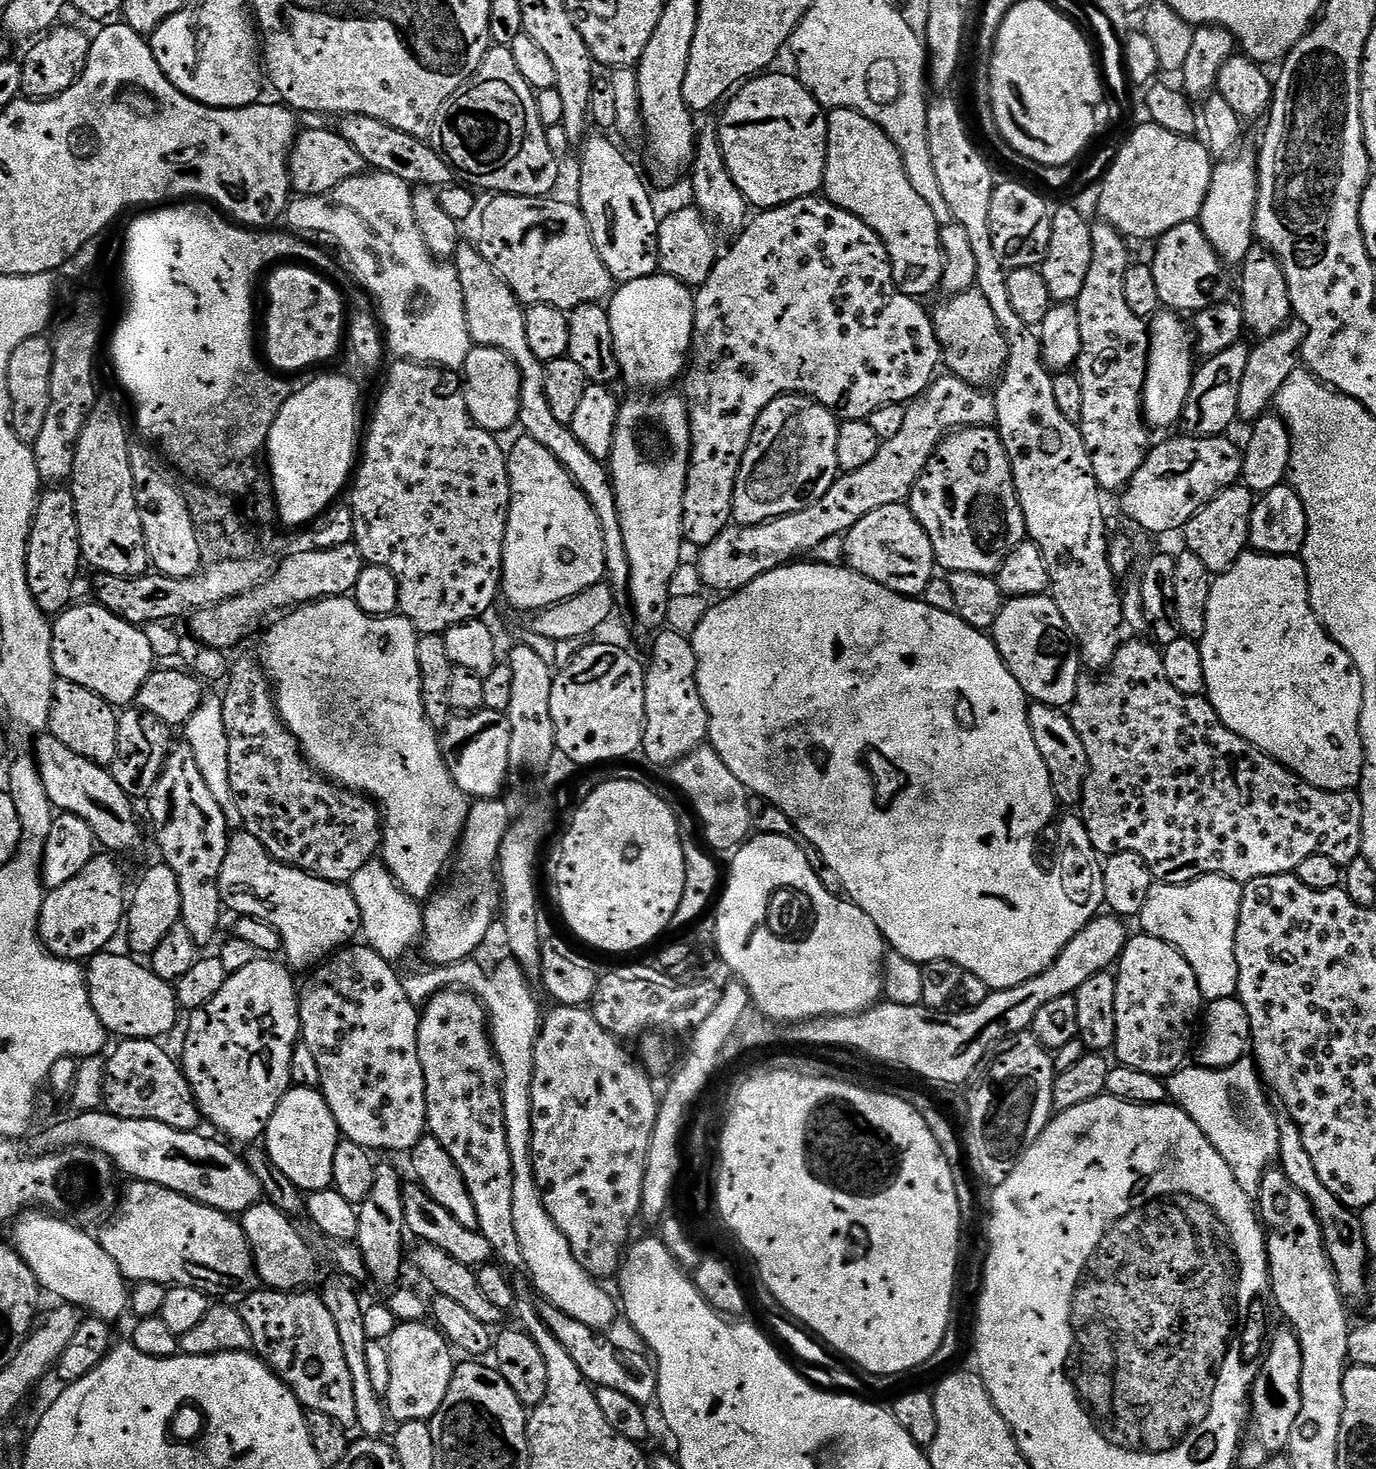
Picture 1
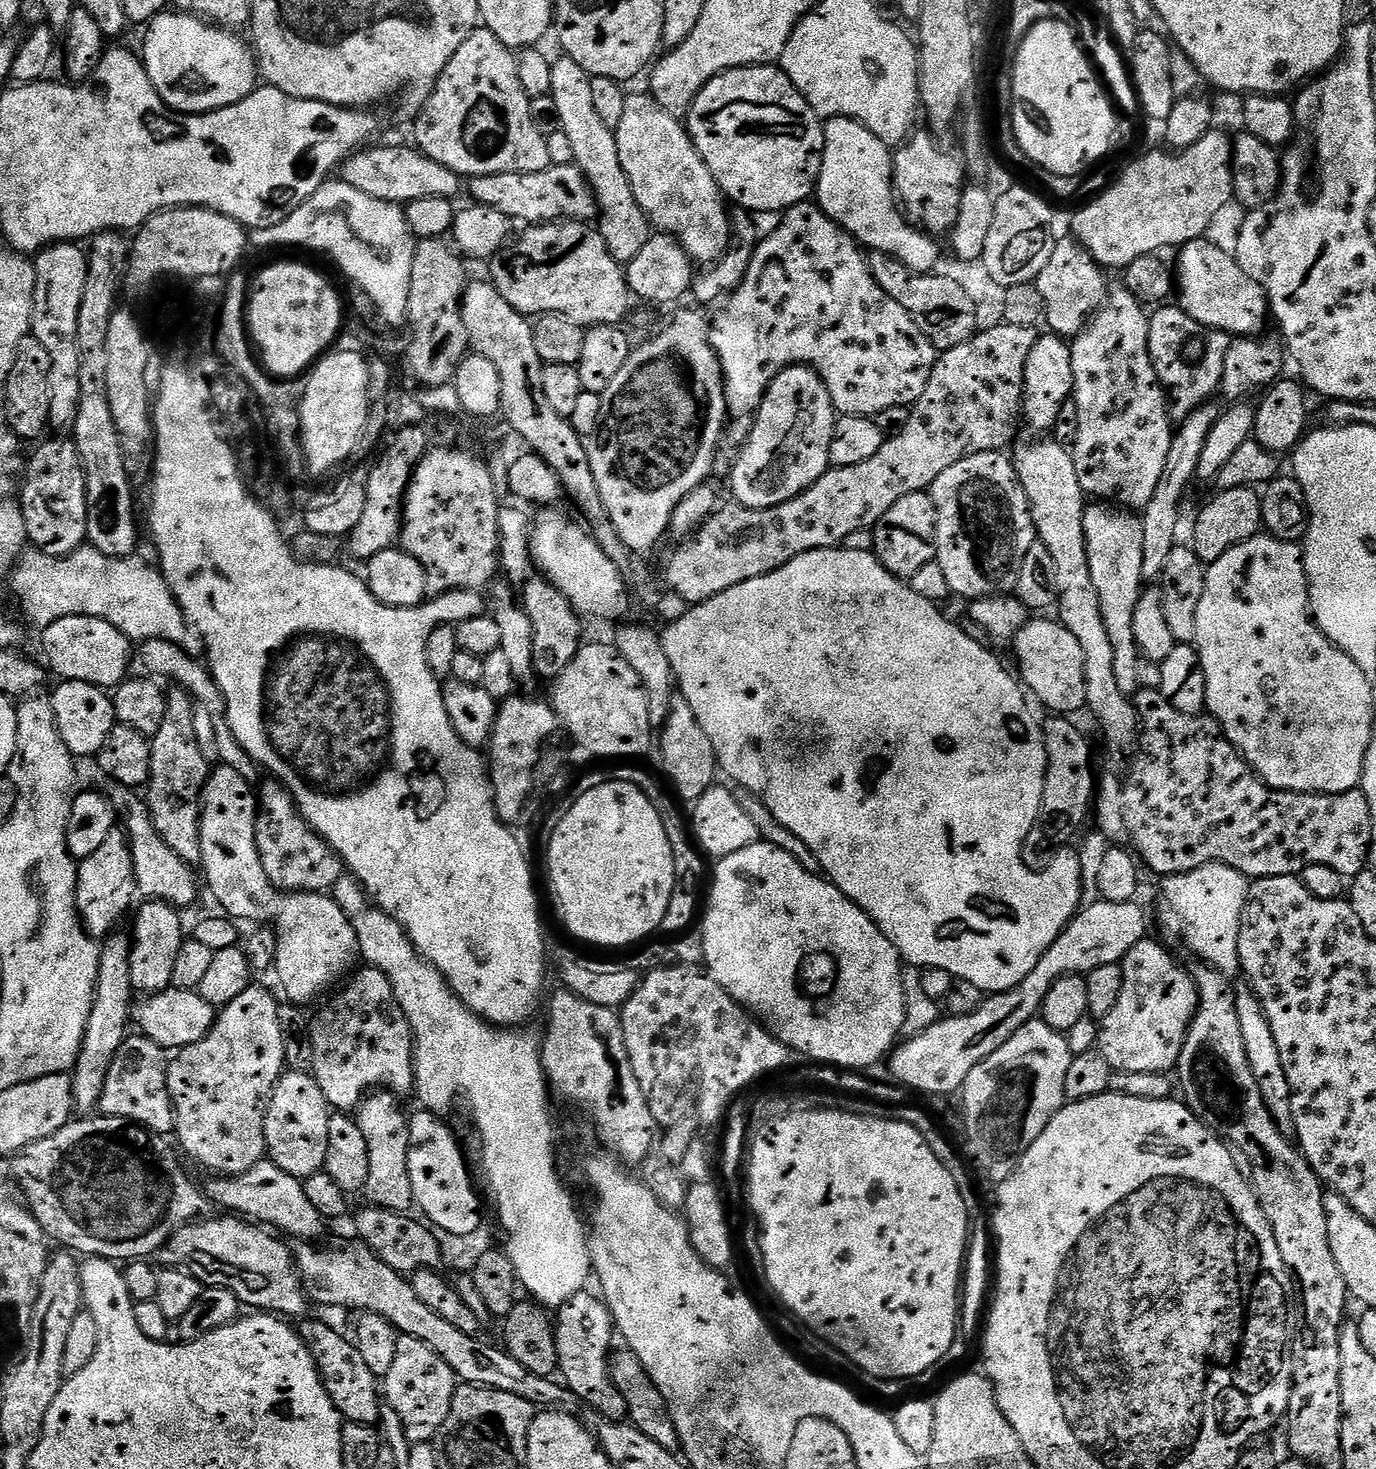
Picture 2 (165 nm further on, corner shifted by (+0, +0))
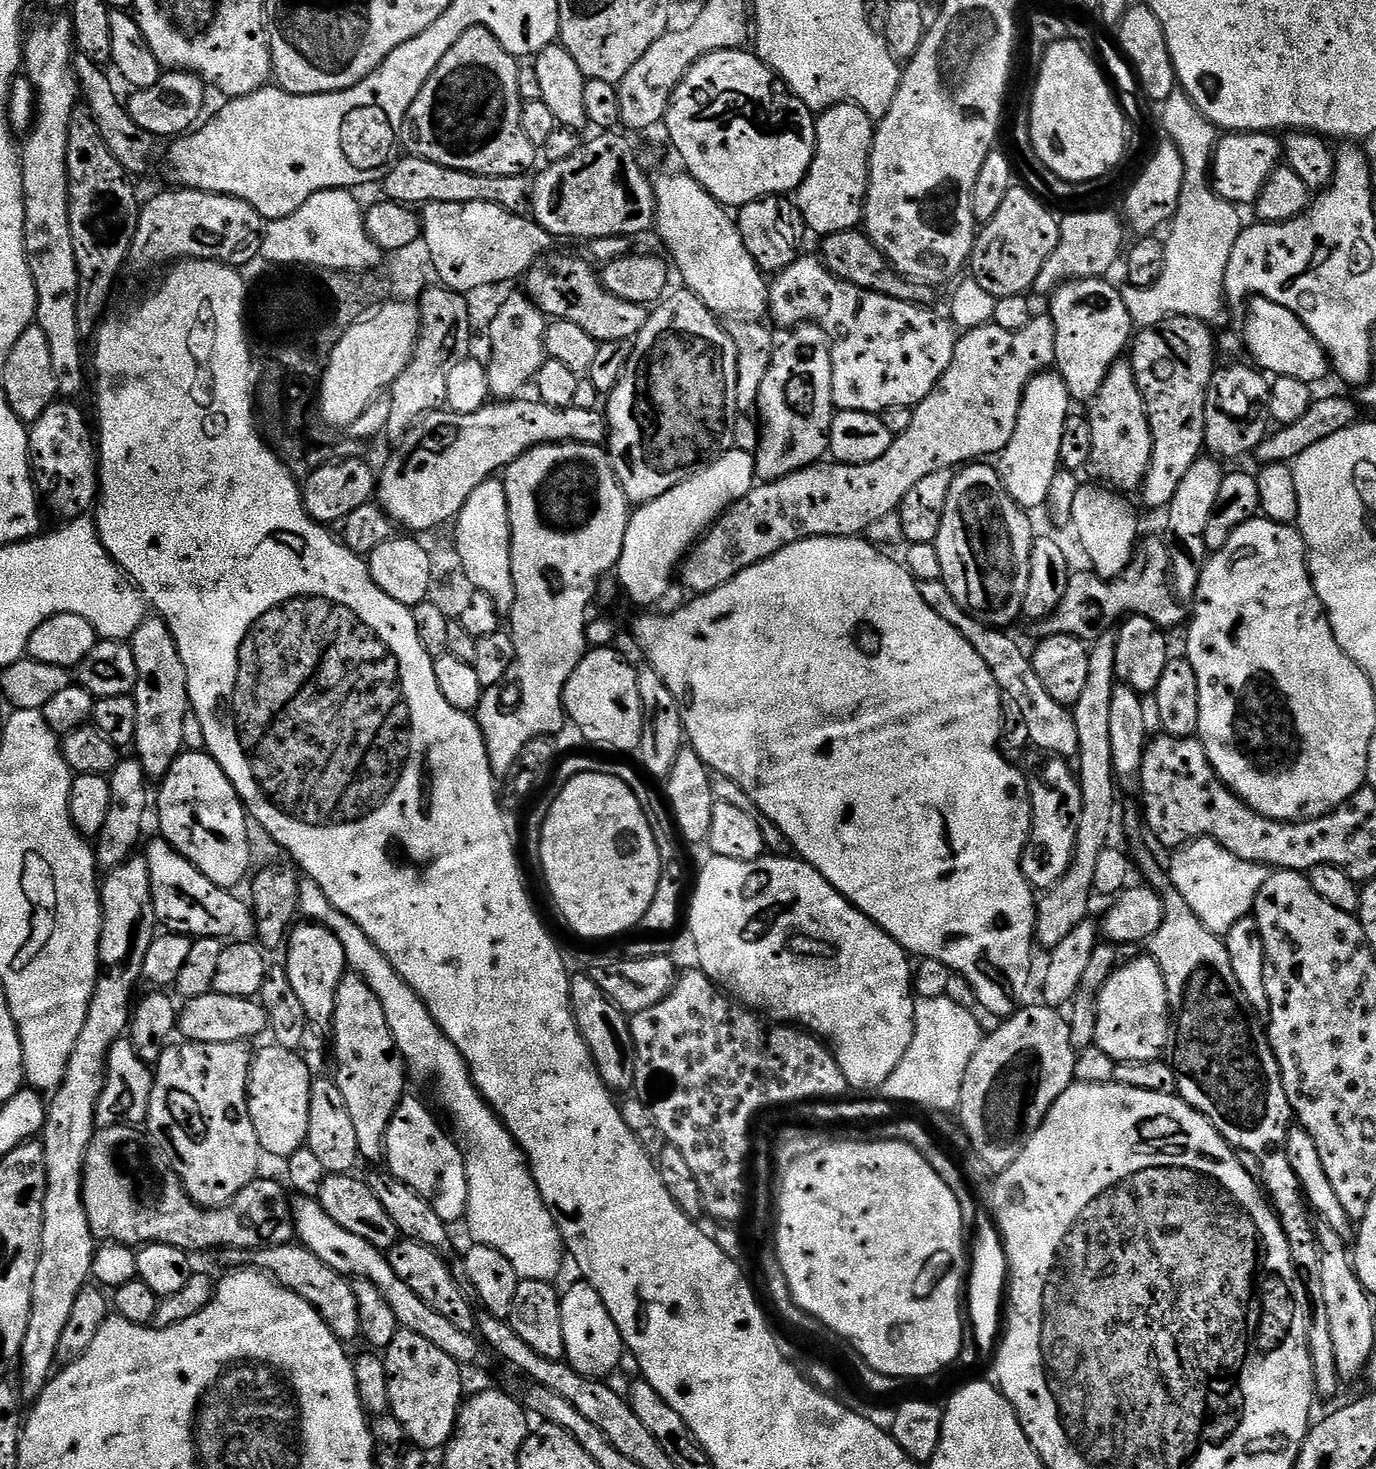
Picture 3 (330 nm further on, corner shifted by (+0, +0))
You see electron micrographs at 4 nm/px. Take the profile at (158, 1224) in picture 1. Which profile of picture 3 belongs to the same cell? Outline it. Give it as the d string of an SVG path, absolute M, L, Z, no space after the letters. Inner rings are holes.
M299 1242L283 1244L277 1248L257 1248L251 1252L243 1248L229 1248L223 1253L228 1266L248 1266L259 1268L277 1280L283 1288L298 1294L298 1298L306 1298L310 1306L320 1311L321 1318L330 1326L330 1330L341 1342L361 1339L360 1323L358 1322L358 1298L352 1289L352 1280L338 1274L331 1266L326 1266L318 1254L305 1248Z

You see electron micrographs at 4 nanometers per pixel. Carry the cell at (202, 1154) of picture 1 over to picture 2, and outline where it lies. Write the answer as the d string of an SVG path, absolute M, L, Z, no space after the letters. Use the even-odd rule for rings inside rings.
M270 1158L259 1160L250 1166L248 1172L237 1176L216 1174L211 1179L208 1185L203 1185L202 1191L209 1201L216 1203L217 1200L224 1207L221 1209L239 1214L260 1226L281 1228L276 1230L297 1236L300 1242L316 1242L321 1239L319 1236L324 1232L326 1221L322 1214L318 1214L318 1210L314 1210L310 1198L306 1198L301 1177L286 1174L286 1170L282 1170Z

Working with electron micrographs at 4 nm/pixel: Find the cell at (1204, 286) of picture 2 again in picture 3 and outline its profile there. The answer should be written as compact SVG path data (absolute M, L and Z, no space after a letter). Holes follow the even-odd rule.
M1261 296L1249 299L1246 308L1248 308L1248 317L1244 320L1242 341L1247 354L1249 352L1252 355L1250 360L1255 367L1271 374L1273 377L1298 378L1298 382L1306 382L1309 386L1316 386L1319 380L1326 379L1328 372L1330 376L1328 355L1325 354L1324 348L1318 342L1318 338L1314 338L1314 334L1310 334L1308 327L1300 321L1298 314L1286 310L1286 306L1278 306L1278 302L1270 302Z

